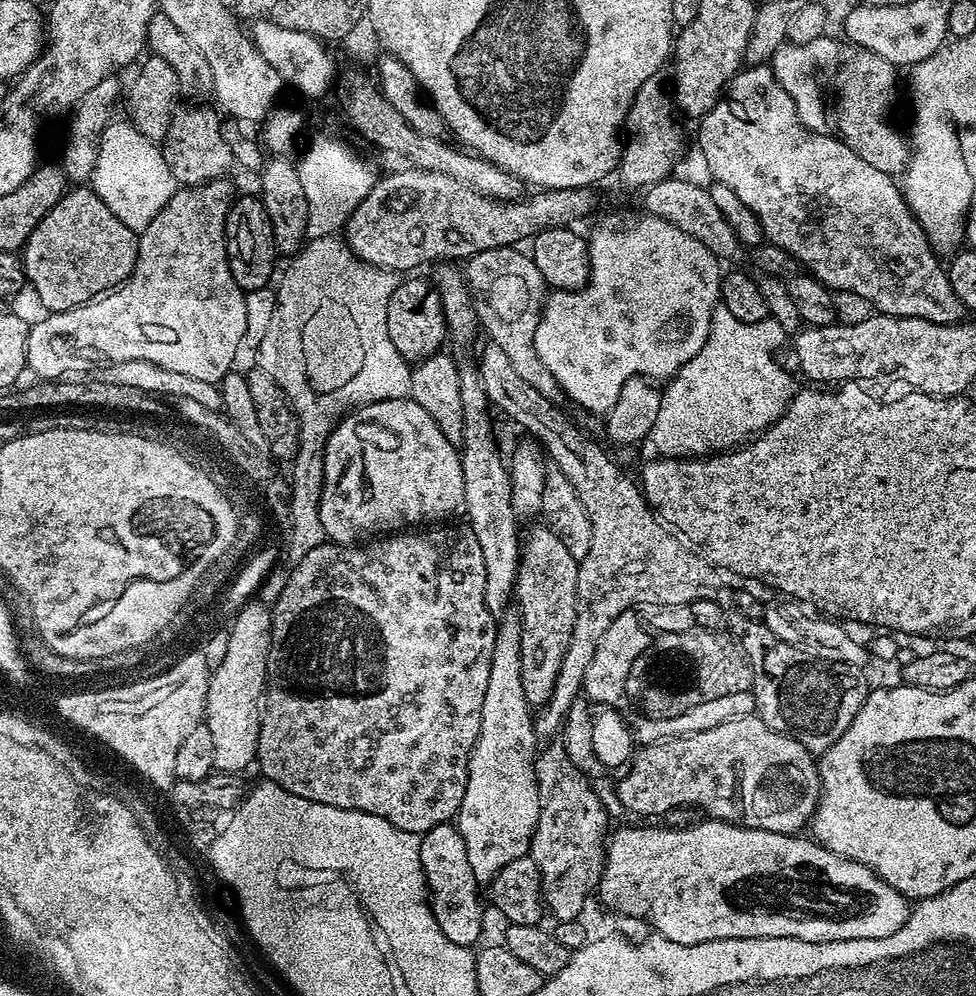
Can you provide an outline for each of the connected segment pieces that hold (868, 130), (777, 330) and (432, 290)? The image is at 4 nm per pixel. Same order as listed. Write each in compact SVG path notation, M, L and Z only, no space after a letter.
M856 52L860 60L855 60L849 55L843 66L839 69L844 74L844 87L835 85L834 92L838 96L836 100L836 128L839 139L843 140L862 162L870 162L874 170L882 170L893 178L899 177L908 166L910 155L909 143L896 133L894 125L888 121L888 115L892 112L892 99L896 96L897 65L884 68L888 60L872 53L870 56L862 56Z
M723 306L713 308L712 329L702 350L698 350L690 362L682 365L676 375L667 381L665 388L668 389L663 389L658 418L654 418L650 437L650 443L660 451L657 453L664 458L707 458L713 454L723 454L776 423L784 415L794 395L792 376L776 361L775 356L784 341L786 335L782 326L774 319L738 322L738 318L734 318L734 314Z
M415 276L397 283L386 306L386 330L390 330L390 342L394 342L394 350L398 350L400 357L409 362L419 362L437 355L441 351L440 343L446 340L440 289L431 279L423 280Z

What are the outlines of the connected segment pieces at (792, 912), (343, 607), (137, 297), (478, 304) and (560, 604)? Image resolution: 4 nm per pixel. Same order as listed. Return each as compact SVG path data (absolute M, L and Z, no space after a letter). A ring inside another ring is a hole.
M705 819L703 823L688 829L660 828L620 828L611 833L604 853L604 869L600 874L598 896L604 908L621 917L637 916L648 921L653 929L665 940L679 944L701 944L707 940L726 938L794 938L802 942L825 944L835 940L869 940L886 938L894 934L908 921L910 901L898 890L894 890L881 876L866 864L842 858L817 844L815 839L803 840L803 835L787 832L767 832L761 828L745 828L740 824L725 824L722 820Z
M444 526L404 530L359 546L323 542L294 564L280 597L276 604L271 605L268 683L262 697L255 759L255 763L260 764L264 771L265 781L277 784L290 795L303 800L347 812L365 812L398 826L398 830L417 834L449 823L459 813L468 785L468 760L472 757L482 726L482 702L486 702L486 682L490 682L498 620L486 606L486 562L482 562L482 546L478 546L478 538L474 538L471 528L467 526L440 527Z
M221 178L211 180L208 184L181 187L166 202L164 209L158 213L139 233L136 246L136 265L132 268L132 274L115 290L101 295L99 298L79 307L71 308L65 312L53 312L45 315L45 320L33 323L28 329L28 359L26 361L27 371L33 372L36 378L44 382L56 382L69 374L76 374L79 368L87 366L91 360L108 360L107 362L119 362L121 360L145 360L154 362L166 370L174 370L174 374L186 374L189 378L202 378L202 382L210 382L219 385L226 373L233 371L236 360L236 351L241 350L244 343L243 334L246 331L246 302L245 289L236 285L236 279L232 277L232 271L228 265L228 250L224 234L224 223L228 221L228 210L232 207L234 193L232 193L231 179Z
M516 246L482 250L467 257L466 279L472 293L472 304L476 307L479 327L488 335L493 344L502 346L510 366L521 378L526 378L530 386L537 388L547 400L555 401L558 396L556 379L546 370L534 350L534 334L538 330L540 313L546 299L546 285L538 266L527 251L519 252Z
M549 535L548 540L536 540L532 548L525 547L521 564L516 568L516 584L514 587L514 604L520 614L520 669L522 670L522 694L526 694L529 704L536 700L533 709L539 710L550 702L550 694L554 692L553 680L548 680L552 672L558 672L556 664L562 666L560 652L566 654L564 644L570 646L570 634L574 634L576 621L576 591L578 590L578 561L562 546L557 536ZM548 568L562 568L560 572L548 574ZM546 578L558 578L558 588L552 594L544 594L542 586Z

